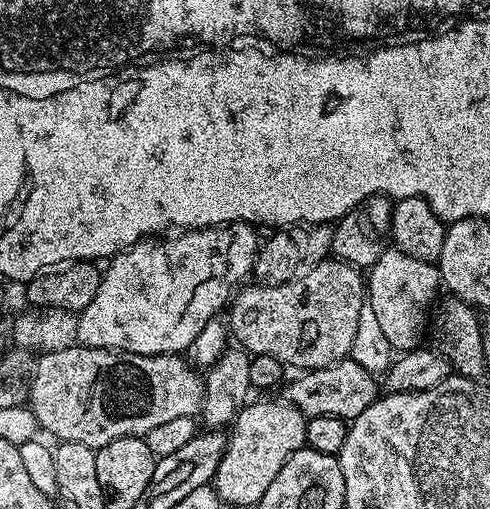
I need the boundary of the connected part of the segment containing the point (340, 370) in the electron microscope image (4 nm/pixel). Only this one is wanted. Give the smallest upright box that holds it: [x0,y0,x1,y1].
[284,359,379,419]

